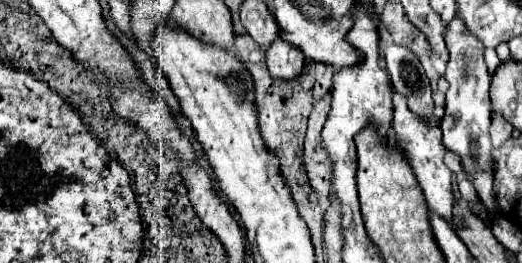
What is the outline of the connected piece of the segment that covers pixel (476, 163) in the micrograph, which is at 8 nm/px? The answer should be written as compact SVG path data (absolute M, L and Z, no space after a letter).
M454 17L444 33L446 47L448 47L448 63L444 71L444 79L448 81L446 91L446 111L442 117L442 133L444 133L444 147L458 153L462 159L464 169L482 171L492 163L492 143L488 135L490 127L490 73L484 63L484 45L482 41L468 31L460 17Z

